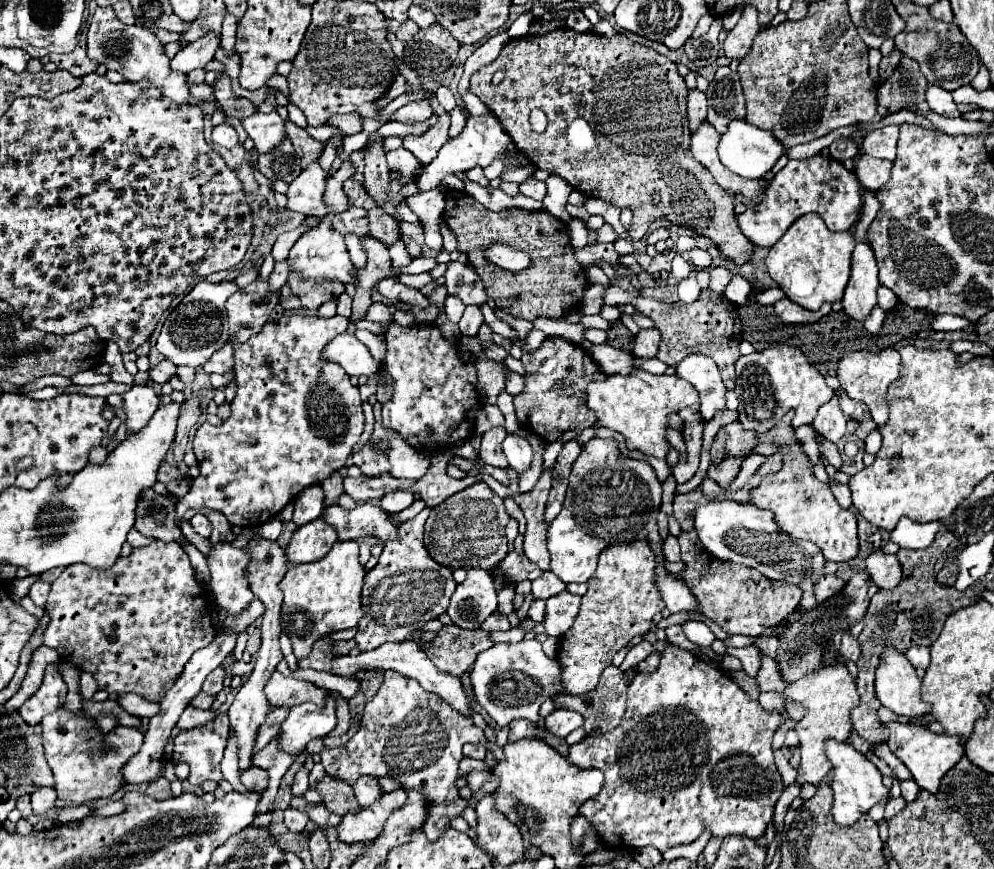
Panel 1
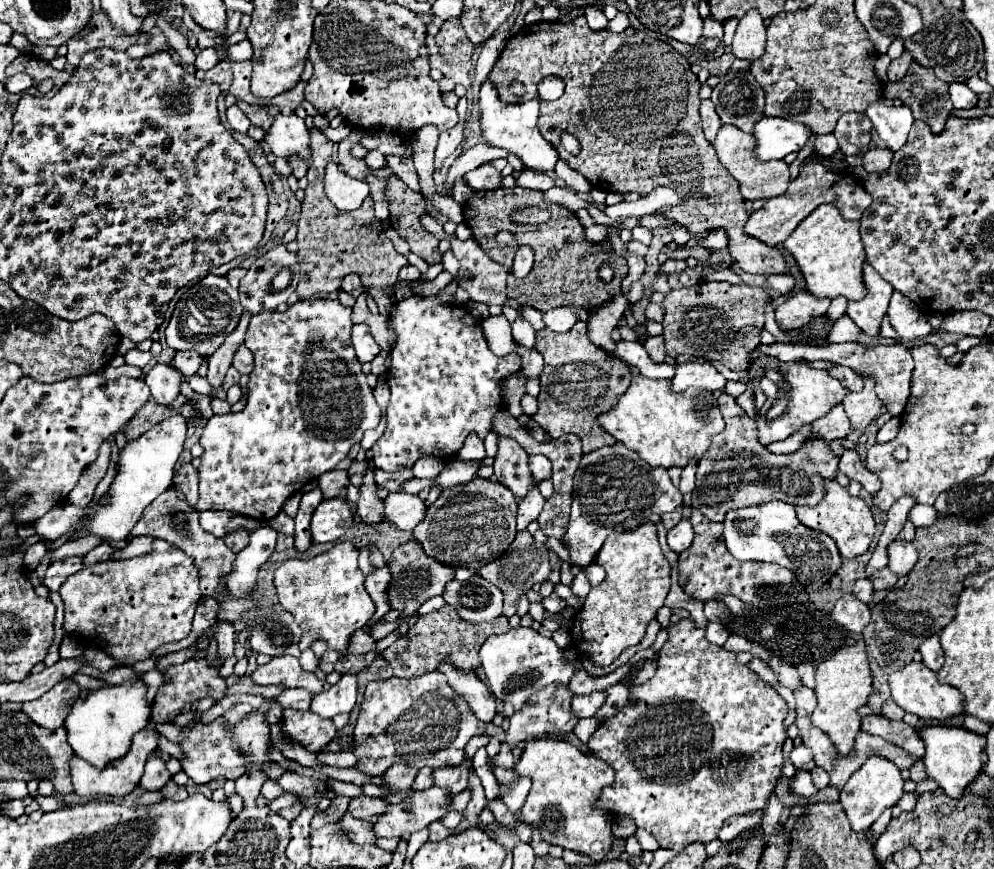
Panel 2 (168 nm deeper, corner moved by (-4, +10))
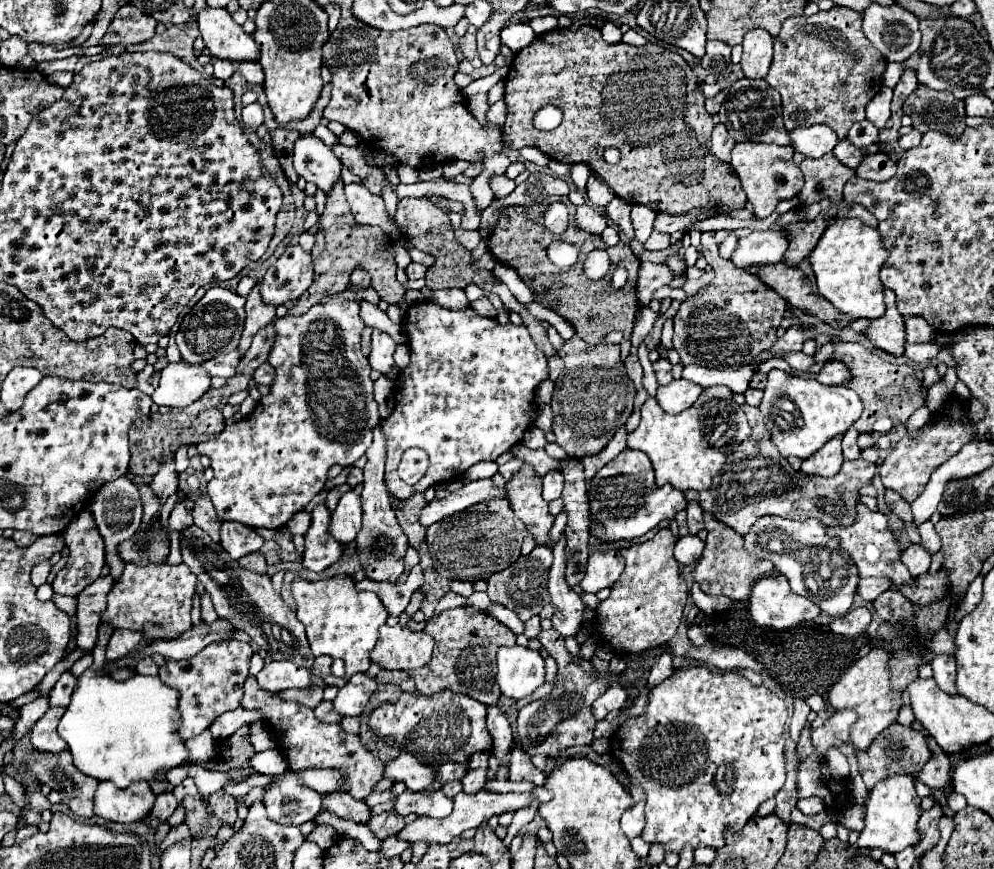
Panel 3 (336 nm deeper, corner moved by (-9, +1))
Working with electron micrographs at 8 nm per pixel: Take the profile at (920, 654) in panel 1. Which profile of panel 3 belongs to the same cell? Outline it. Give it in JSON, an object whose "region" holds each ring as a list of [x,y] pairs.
{"region":[[[935,655],[933,657],[933,679],[937,681],[937,685],[949,693],[949,695],[957,695],[955,689],[955,659],[949,655]]]}

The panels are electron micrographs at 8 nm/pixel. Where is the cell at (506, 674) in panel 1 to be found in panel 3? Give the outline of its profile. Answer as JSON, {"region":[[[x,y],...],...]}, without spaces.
{"region":[[[521,645],[501,647],[497,651],[497,667],[497,683],[501,685],[501,693],[507,697],[527,697],[545,683],[543,657]]]}

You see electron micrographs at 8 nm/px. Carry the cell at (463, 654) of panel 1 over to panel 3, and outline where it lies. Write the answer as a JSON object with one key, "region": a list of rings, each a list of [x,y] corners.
{"region":[[[469,605],[447,609],[435,615],[427,623],[425,631],[435,637],[435,649],[429,665],[409,673],[417,683],[417,691],[423,695],[433,695],[437,691],[451,689],[453,693],[469,695],[485,705],[497,705],[501,697],[501,689],[495,679],[497,675],[495,655],[501,645],[513,647],[517,635],[509,627],[499,623],[495,617],[491,617],[489,613]]]}

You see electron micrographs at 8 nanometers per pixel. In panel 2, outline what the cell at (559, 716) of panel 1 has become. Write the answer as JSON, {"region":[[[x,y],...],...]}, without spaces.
{"region":[[[594,692],[588,696],[574,696],[572,698],[572,712],[578,718],[588,718],[588,716],[596,714],[596,710],[602,706],[602,702],[604,702],[602,692]]]}

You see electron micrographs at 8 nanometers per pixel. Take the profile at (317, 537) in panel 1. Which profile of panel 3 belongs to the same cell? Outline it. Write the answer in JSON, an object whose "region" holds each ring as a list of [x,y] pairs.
{"region":[[[351,489],[341,497],[337,509],[331,515],[331,535],[337,541],[343,541],[343,545],[353,543],[355,535],[361,529],[361,515],[361,495]]]}

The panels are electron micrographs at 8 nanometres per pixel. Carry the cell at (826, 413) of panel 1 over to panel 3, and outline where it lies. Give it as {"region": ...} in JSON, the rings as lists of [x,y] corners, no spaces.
{"region":[[[835,437],[833,441],[827,441],[825,447],[821,447],[813,457],[803,461],[801,473],[805,475],[821,475],[821,477],[833,477],[839,473],[843,463],[841,455],[841,437]]]}

